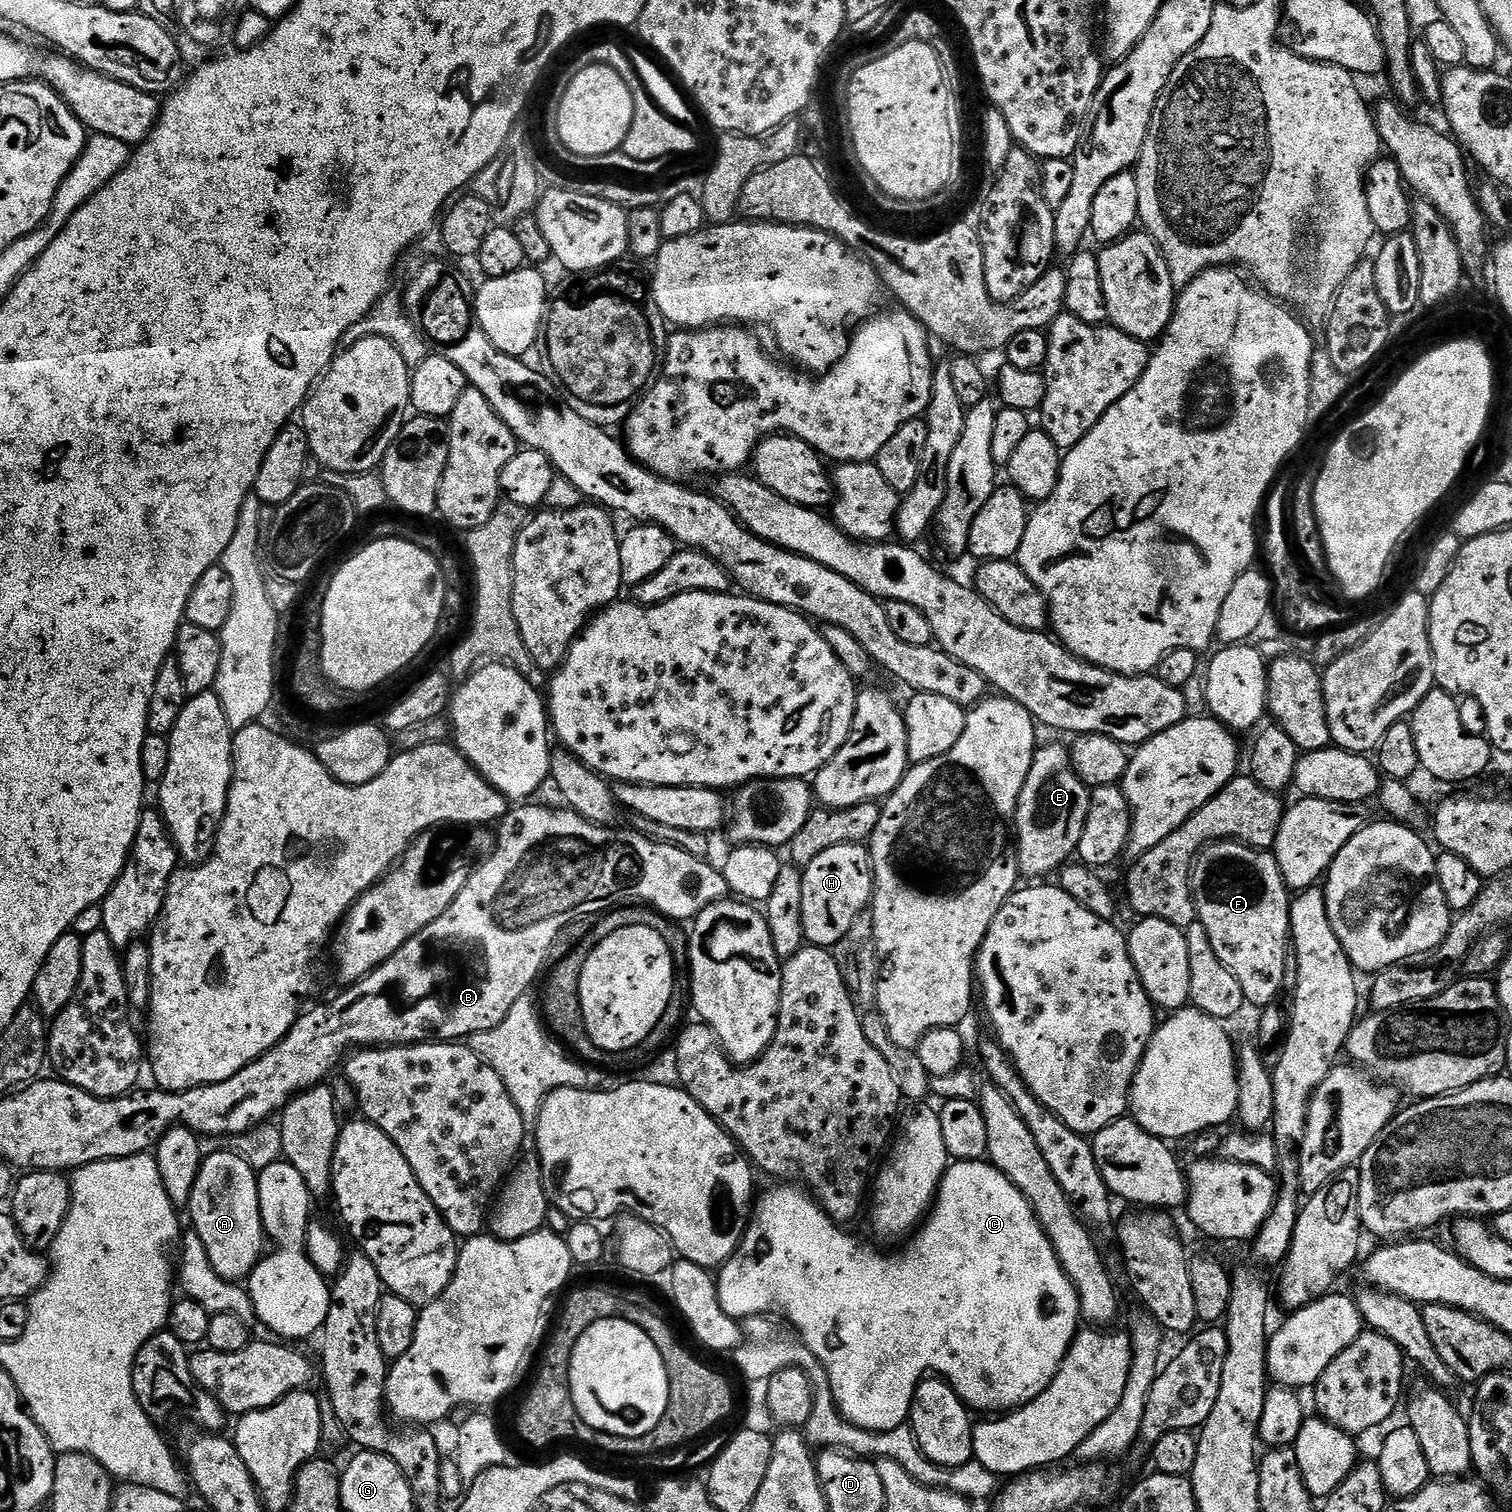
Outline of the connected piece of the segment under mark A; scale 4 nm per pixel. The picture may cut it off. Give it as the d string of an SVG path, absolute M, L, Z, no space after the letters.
M223 1150L214 1153L213 1156L203 1157L198 1178L194 1182L194 1190L186 1205L186 1211L192 1215L191 1227L198 1234L198 1238L202 1238L202 1246L206 1246L206 1254L210 1254L210 1266L214 1266L214 1270L218 1270L218 1274L227 1280L240 1282L251 1276L256 1265L265 1255L266 1233L264 1224L260 1221L257 1175L256 1170L233 1152Z

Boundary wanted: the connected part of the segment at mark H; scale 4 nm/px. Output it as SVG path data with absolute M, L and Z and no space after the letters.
M843 844L830 846L830 850L822 850L803 870L802 878L802 930L805 941L817 948L835 949L842 934L853 931L857 927L856 919L865 915L872 902L872 853L864 844Z

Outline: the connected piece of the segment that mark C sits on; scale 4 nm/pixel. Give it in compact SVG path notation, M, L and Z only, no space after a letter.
M987 1159L957 1160L949 1163L926 1219L901 1252L879 1252L872 1244L860 1244L859 1238L843 1232L840 1229L843 1227L827 1216L823 1208L803 1187L793 1186L788 1182L781 1184L784 1184L781 1188L772 1188L761 1200L759 1197L755 1201L743 1240L737 1246L735 1254L719 1269L716 1289L720 1305L722 1310L726 1310L728 1317L737 1322L749 1316L781 1312L793 1324L791 1327L804 1341L804 1345L816 1355L818 1362L826 1366L836 1405L840 1408L840 1413L854 1426L871 1432L889 1432L898 1430L898 1426L908 1424L915 1390L929 1374L947 1380L969 1409L981 1408L982 1411L988 1412L984 1414L1015 1410L1022 1404L1028 1404L1034 1398L1038 1398L1038 1394L1042 1394L1044 1386L1052 1381L1052 1377L1058 1375L1060 1364L1066 1358L1082 1324L1079 1294L1059 1264L1055 1248L1042 1230L1030 1202L1021 1194L1018 1186L1014 1186L1014 1182L1010 1182L1010 1178L1006 1178L1006 1174L1002 1174L1002 1170L998 1170Z

